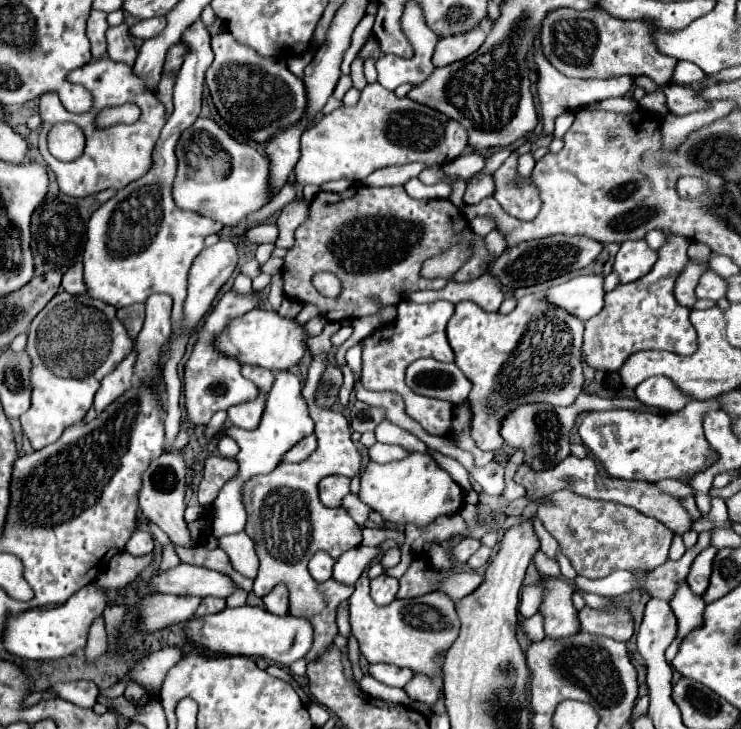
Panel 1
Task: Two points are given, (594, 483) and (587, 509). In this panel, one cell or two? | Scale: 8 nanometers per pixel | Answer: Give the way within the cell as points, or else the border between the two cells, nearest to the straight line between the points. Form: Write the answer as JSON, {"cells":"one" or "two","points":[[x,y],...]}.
{"cells":"two","points":[[549,497],[557,491],[570,490],[570,492],[579,494],[581,497],[630,506],[630,508],[636,509],[643,514]]}

